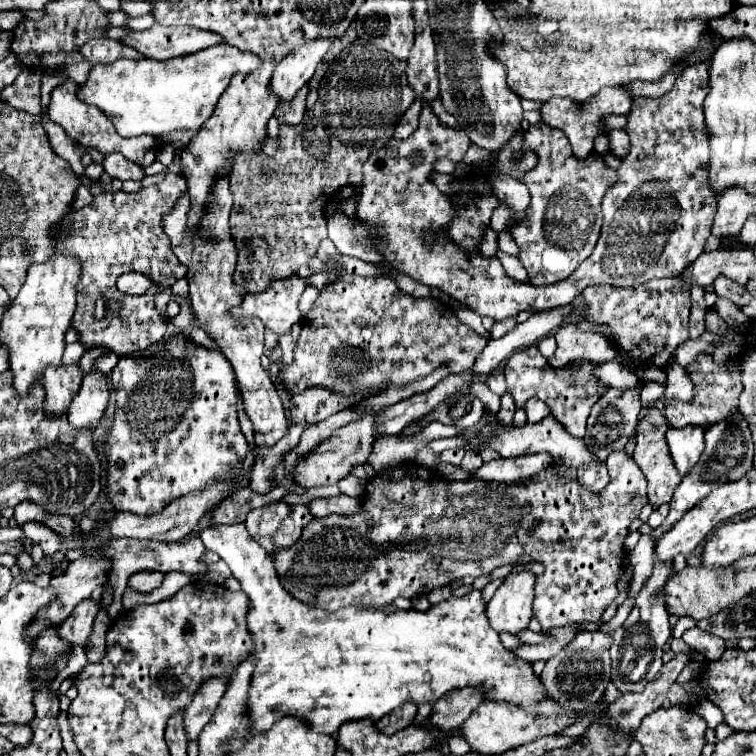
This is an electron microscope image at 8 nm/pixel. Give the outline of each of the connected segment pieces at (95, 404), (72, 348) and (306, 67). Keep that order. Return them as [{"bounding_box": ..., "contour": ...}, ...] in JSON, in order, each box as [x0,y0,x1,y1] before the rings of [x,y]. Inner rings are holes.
[{"bounding_box":[68,373,110,429],"contour":[[[88,373],[82,379],[78,395],[70,403],[68,421],[74,429],[96,429],[110,399],[108,379],[100,373]]]},{"bounding_box":[62,343,86,365],"contour":[[[70,343],[64,351],[64,359],[62,359],[62,365],[78,365],[82,355],[86,353],[86,347],[82,343]]]},{"bounding_box":[268,39,332,101],"contour":[[[320,39],[306,43],[298,49],[292,49],[278,63],[268,87],[270,93],[276,95],[280,101],[292,101],[298,89],[312,79],[318,63],[324,59],[330,45],[332,45],[330,39]]]}]

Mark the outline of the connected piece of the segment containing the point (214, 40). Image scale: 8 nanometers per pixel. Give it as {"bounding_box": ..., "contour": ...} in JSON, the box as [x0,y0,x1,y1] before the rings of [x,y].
{"bounding_box":[122,25,226,59],"contour":[[[152,25],[146,31],[132,31],[122,39],[150,59],[172,59],[196,53],[200,49],[226,43],[224,37],[196,27]]]}

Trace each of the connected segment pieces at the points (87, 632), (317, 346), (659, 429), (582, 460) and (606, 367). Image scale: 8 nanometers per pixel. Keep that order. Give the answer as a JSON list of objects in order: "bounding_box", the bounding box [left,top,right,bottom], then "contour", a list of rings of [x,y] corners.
[{"bounding_box":[72,599,98,645],"contour":[[[86,599],[82,603],[78,603],[72,611],[72,645],[88,645],[88,637],[92,635],[92,625],[94,625],[94,618],[98,613],[98,605],[92,603],[92,599]]]},{"bounding_box":[278,273,488,395],"contour":[[[346,273],[320,291],[310,313],[302,319],[294,363],[280,371],[278,383],[288,395],[296,395],[298,391],[306,391],[306,387],[316,385],[330,387],[330,391],[338,391],[340,395],[374,393],[388,383],[396,387],[410,385],[440,367],[450,369],[450,373],[462,373],[474,365],[486,343],[488,341],[474,329],[458,321],[456,311],[448,303],[434,297],[414,297],[402,291],[392,277],[374,279]]]},{"bounding_box":[632,407,682,507],"contour":[[[656,407],[646,409],[644,419],[636,427],[636,449],[634,449],[634,455],[632,457],[638,463],[638,467],[642,469],[646,481],[648,481],[648,501],[654,507],[658,507],[662,503],[670,503],[672,493],[674,493],[674,489],[678,487],[678,483],[682,479],[678,475],[676,467],[674,467],[674,461],[670,459],[670,451],[668,451],[668,445],[666,445],[666,439],[664,439],[666,429],[668,429],[666,417]]]},{"bounding_box":[484,415,604,467],"contour":[[[548,415],[546,419],[542,419],[540,423],[526,423],[524,427],[520,429],[508,429],[508,431],[502,431],[500,435],[486,439],[484,443],[488,443],[492,449],[496,449],[502,457],[518,457],[518,455],[526,455],[526,453],[540,453],[540,451],[546,451],[554,457],[556,463],[564,463],[564,465],[570,465],[570,467],[580,467],[580,465],[586,465],[586,463],[604,463],[600,461],[594,453],[590,453],[590,449],[586,447],[584,439],[576,439],[572,435],[566,433],[566,429],[554,419],[554,415]]]},{"bounding_box":[594,361,638,389],"contour":[[[608,361],[608,363],[598,363],[594,365],[594,373],[608,383],[610,387],[616,389],[624,389],[624,387],[634,387],[638,383],[638,375],[630,369],[626,369],[624,365],[620,365],[618,361]]]}]

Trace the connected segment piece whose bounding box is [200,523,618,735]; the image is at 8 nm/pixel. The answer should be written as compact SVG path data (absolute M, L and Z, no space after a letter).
M244 523L236 525L214 525L206 527L200 533L206 549L218 553L218 557L230 567L232 575L242 583L242 591L252 601L248 611L248 629L256 641L252 655L256 657L256 667L250 683L250 717L254 719L252 731L266 731L272 727L276 719L282 715L298 715L314 725L314 729L324 733L338 733L340 725L346 721L370 719L376 723L386 713L398 709L402 703L436 703L448 691L462 687L478 687L486 701L494 703L514 703L518 707L526 707L534 717L562 717L568 715L572 719L594 717L594 721L614 727L618 731L618 721L608 713L608 703L598 701L586 711L570 711L546 695L540 677L532 671L532 665L524 659L516 659L516 655L502 647L498 633L488 625L486 605L480 599L480 591L472 591L466 597L454 597L440 605L430 607L428 611L404 611L394 605L376 609L376 607L344 607L334 613L310 607L294 599L282 583L278 583L278 575L274 565L270 563L264 549L248 535Z

